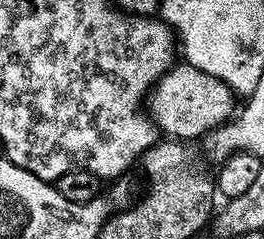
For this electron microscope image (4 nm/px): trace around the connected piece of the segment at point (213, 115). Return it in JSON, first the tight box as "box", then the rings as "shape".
{"box":[145,63,236,143],"shape":[[[175,63],[151,90],[145,109],[164,138],[191,143],[194,137],[202,139],[211,130],[232,120],[236,112],[235,101],[236,94],[225,83],[221,83],[221,79],[213,79],[213,75],[205,75],[205,71],[192,65]]]}

